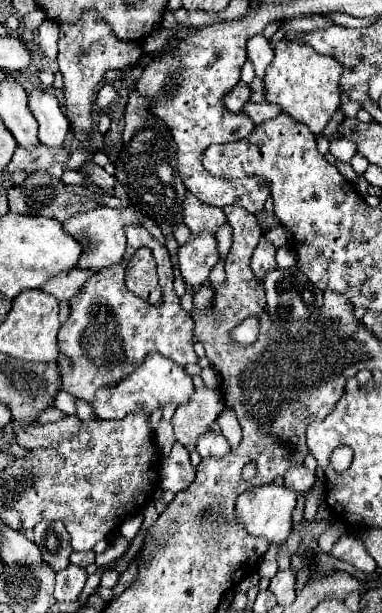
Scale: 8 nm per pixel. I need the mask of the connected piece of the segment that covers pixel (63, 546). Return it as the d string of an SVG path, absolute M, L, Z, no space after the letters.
M46 521L34 527L34 543L38 545L42 559L54 571L66 569L70 565L68 557L72 553L70 535L60 521Z

